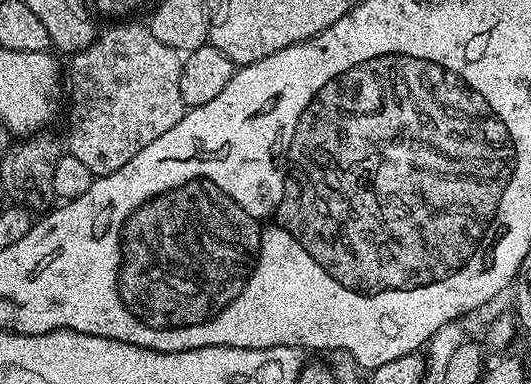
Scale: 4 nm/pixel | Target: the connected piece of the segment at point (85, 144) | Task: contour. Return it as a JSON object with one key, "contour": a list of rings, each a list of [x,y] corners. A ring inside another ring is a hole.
{"contour":[[[146,24],[143,25],[115,25],[112,29],[107,29],[98,34],[91,45],[85,47],[77,54],[70,58],[71,70],[66,70],[65,85],[71,88],[71,106],[67,109],[67,141],[65,137],[65,149],[70,156],[81,159],[81,163],[85,163],[85,167],[89,167],[92,178],[104,177],[113,171],[121,171],[121,167],[125,167],[125,163],[129,163],[131,159],[143,147],[149,147],[149,143],[153,143],[153,139],[157,139],[157,135],[165,135],[165,131],[169,131],[169,127],[173,127],[179,122],[185,112],[185,106],[181,99],[181,67],[183,66],[183,57],[173,47],[165,47],[165,43],[161,43],[161,39],[157,39],[157,35],[153,35],[150,28]]]}

